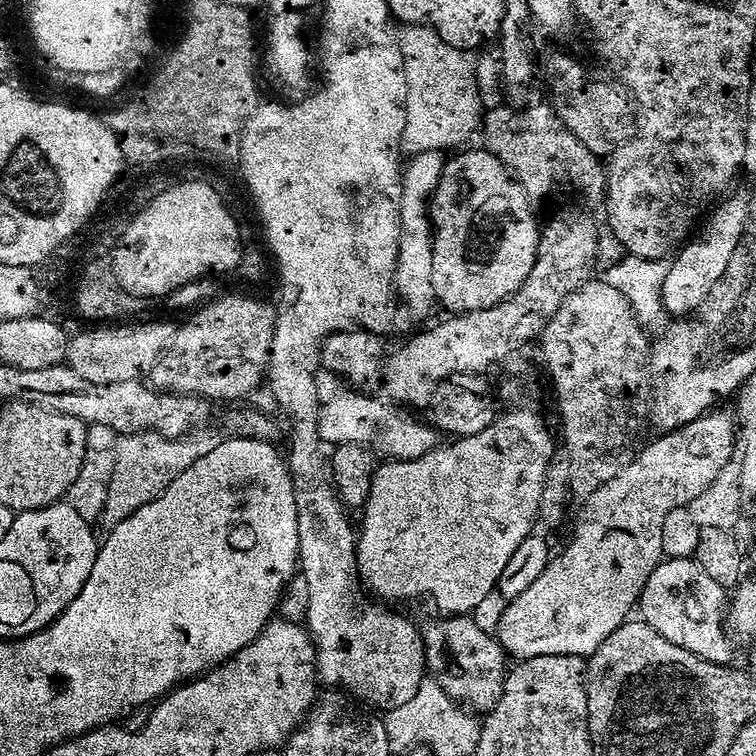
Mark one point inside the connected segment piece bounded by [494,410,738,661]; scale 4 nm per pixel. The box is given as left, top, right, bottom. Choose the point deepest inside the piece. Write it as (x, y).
(593, 585)

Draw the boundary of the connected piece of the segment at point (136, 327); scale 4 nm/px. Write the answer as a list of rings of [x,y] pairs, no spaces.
[[[168,320],[136,323],[140,322],[112,322],[107,326],[88,326],[85,332],[69,339],[66,363],[78,370],[82,378],[90,378],[90,382],[95,384],[141,379],[145,374],[151,373],[162,353],[168,349],[174,324]]]

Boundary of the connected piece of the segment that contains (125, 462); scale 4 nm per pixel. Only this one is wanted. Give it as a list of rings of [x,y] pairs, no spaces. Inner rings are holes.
[[[129,432],[121,435],[118,458],[114,458],[114,475],[110,478],[110,490],[106,490],[106,504],[102,506],[99,523],[111,526],[122,522],[122,518],[130,518],[130,514],[146,506],[146,502],[157,500],[166,486],[170,486],[170,482],[182,474],[182,470],[190,470],[198,458],[210,454],[218,442],[217,437],[212,437],[208,432],[199,432],[179,438],[157,432]]]

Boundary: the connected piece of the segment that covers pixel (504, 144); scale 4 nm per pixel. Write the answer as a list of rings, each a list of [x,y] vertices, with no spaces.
[[[548,102],[534,105],[529,112],[515,112],[507,106],[489,108],[482,116],[482,136],[483,132],[483,147],[504,164],[533,201],[539,202],[543,196],[550,195],[559,180],[576,184],[577,190],[592,200],[599,201],[603,197],[606,168],[601,157],[588,150],[559,121]]]

